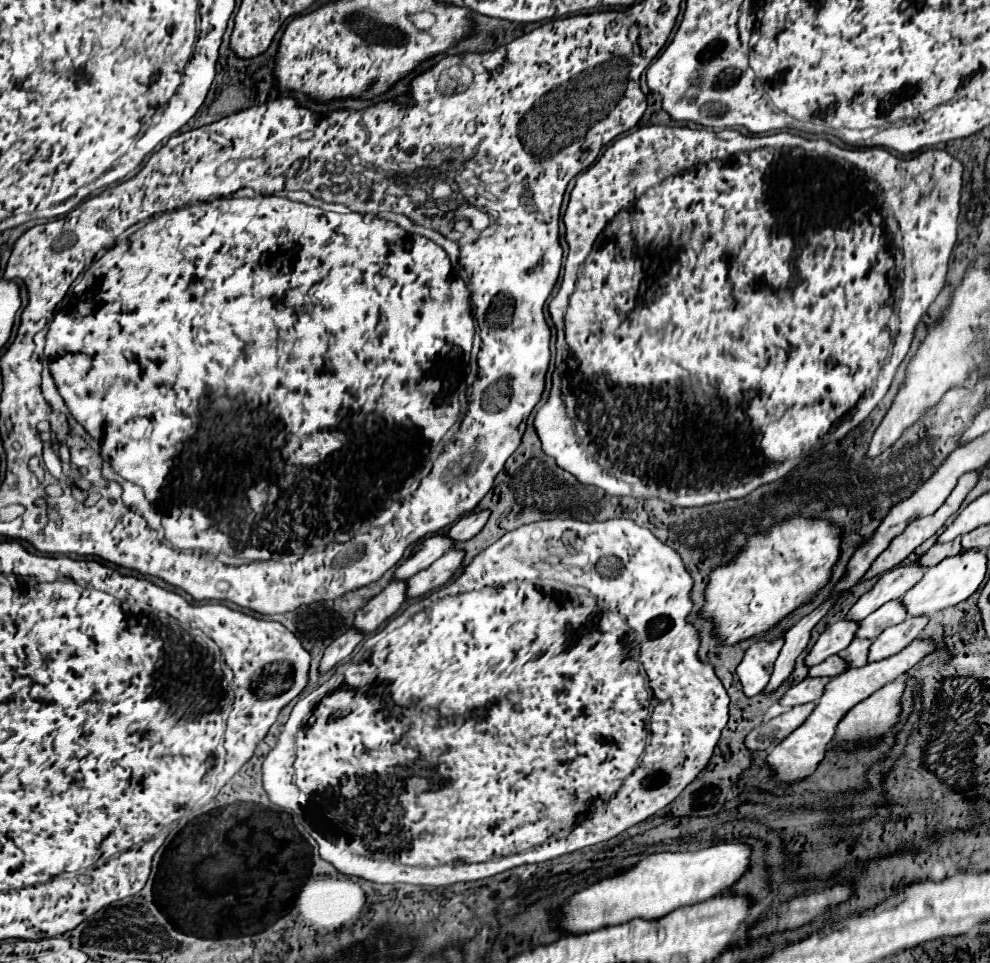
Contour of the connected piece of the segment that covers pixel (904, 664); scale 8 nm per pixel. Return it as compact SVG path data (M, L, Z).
M914 640L910 646L906 646L902 652L894 654L892 658L886 658L886 660L880 660L880 662L872 662L872 664L866 664L862 668L856 668L854 672L844 672L836 678L832 678L826 688L824 688L824 694L822 698L818 700L816 708L812 710L812 714L804 720L802 726L798 726L790 736L786 736L768 756L766 756L766 762L774 768L776 772L776 782L780 784L790 784L790 782L798 782L806 776L810 776L820 760L824 758L824 748L826 744L834 738L834 732L836 732L836 726L838 722L842 720L842 716L846 716L848 710L852 710L858 702L866 700L870 694L874 694L876 690L880 690L884 684L896 680L902 672L910 670L916 662L920 662L926 654L930 654L934 650L932 646L932 640Z

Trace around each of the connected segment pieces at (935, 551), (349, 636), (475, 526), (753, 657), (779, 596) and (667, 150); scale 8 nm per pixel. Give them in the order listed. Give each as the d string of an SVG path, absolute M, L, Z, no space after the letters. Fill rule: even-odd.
M958 538L958 540L952 540L950 544L934 544L926 554L922 554L922 556L918 558L918 564L920 564L922 568L930 568L930 566L938 564L940 560L958 554L960 550L962 550L960 538Z
M350 628L346 634L342 634L338 640L334 640L326 650L324 656L320 660L318 672L324 674L328 670L332 670L338 662L342 662L344 658L348 658L352 654L352 650L364 640L364 636L360 632L354 632L354 628Z
M480 510L480 512L470 512L466 516L462 516L458 522L454 522L446 536L452 540L452 542L466 542L470 538L474 538L480 530L482 530L482 524L486 524L490 512L488 510Z
M784 636L774 638L770 642L754 642L744 652L742 662L738 664L738 676L744 686L744 694L748 698L756 696L766 688L772 676L772 666L780 654L780 648L784 644Z
M792 516L786 522L778 522L768 532L750 536L730 564L718 566L712 572L702 616L714 618L714 632L726 644L736 644L766 632L816 596L816 592L828 582L838 552L840 528L834 528L826 520Z
M646 126L646 128L640 128L640 130L634 130L634 132L630 132L630 134L626 134L626 136L622 136L622 138L618 138L618 140L616 140L616 142L614 142L614 144L612 144L612 146L608 146L608 148L606 148L606 150L604 150L604 154L602 154L602 156L600 156L600 158L598 158L598 162L596 162L596 164L594 164L594 166L590 166L590 168L588 168L588 170L586 170L586 172L584 172L584 174L582 174L582 176L578 176L578 180L576 180L576 186L574 186L574 190L572 190L572 194L570 194L570 204L568 204L568 210L566 210L566 218L564 218L564 224L566 224L566 242L568 242L568 248L570 248L570 250L568 250L568 258L566 258L566 266L564 266L564 278L562 278L562 286L560 286L560 292L558 292L558 296L556 296L556 298L554 298L554 300L552 300L552 304L550 304L550 314L552 314L552 320L554 320L554 324L556 324L556 328L558 328L558 338L562 338L562 340L564 340L564 344L566 344L566 346L568 346L568 350L570 350L570 358L572 358L572 360L564 360L564 364L556 364L556 370L554 370L554 372L552 372L552 392L550 392L550 398L548 398L548 400L546 400L546 404L544 404L544 406L542 406L542 408L540 408L540 410L538 410L538 414L536 414L536 420L534 420L534 428L536 428L536 432L538 432L538 438L540 438L540 442L542 442L542 450L544 450L544 454L548 454L548 456L552 456L552 458L554 458L554 460L556 460L556 464L558 464L558 466L560 466L560 468L562 468L562 470L566 470L566 472L570 472L570 474L572 474L572 476L576 476L576 480L578 480L578 482L582 482L582 484L586 484L586 486L588 486L588 484L590 484L590 486L598 486L598 488L602 488L602 490L604 490L604 492L608 492L608 494L612 494L612 496L634 496L634 498L660 498L660 500L664 500L664 502L670 502L670 504L674 504L674 506L706 506L706 504L716 504L716 502L724 502L724 500L730 500L730 498L742 498L742 496L748 496L748 494L750 494L750 492L752 492L752 490L756 490L756 488L760 488L760 486L764 486L764 484L768 484L768 482L772 482L772 480L774 480L774 478L782 478L782 476L786 476L786 474L788 474L788 472L790 472L790 470L792 470L792 468L794 468L794 466L798 466L798 464L800 464L800 460L802 460L802 458L804 458L804 456L808 456L808 454L810 454L810 452L814 452L814 450L818 450L818 448L822 448L822 446L824 446L824 444L828 444L828 442L832 442L832 440L840 440L840 439L842 439L842 438L844 438L844 437L845 437L845 436L846 436L846 435L847 435L847 434L848 434L848 433L849 433L849 432L850 432L850 431L851 431L851 430L853 430L853 429L855 429L855 428L856 428L856 427L857 427L857 426L859 426L859 425L860 425L860 424L861 424L861 423L862 423L862 422L863 422L863 421L864 421L864 420L866 420L866 418L868 418L868 416L869 416L869 415L870 415L870 414L871 414L871 412L872 412L872 411L873 411L873 410L874 410L874 409L875 409L875 408L876 408L876 406L878 406L878 403L879 403L879 402L880 402L880 401L881 401L881 400L882 400L882 398L883 398L883 397L884 397L884 396L885 396L885 394L886 394L886 392L888 392L888 388L890 388L890 384L892 384L892 380L894 380L894 374L896 374L896 370L898 370L898 366L900 366L900 362L902 362L902 360L904 360L904 358L906 358L906 354L908 354L908 350L910 350L910 344L912 344L912 338L914 338L914 332L916 332L916 326L918 326L918 322L920 322L920 320L922 320L922 316L924 316L924 314L926 314L926 310L928 310L928 306L930 306L930 304L932 304L932 302L934 302L934 300L936 300L936 296L938 296L938 292L940 292L940 290L942 290L942 286L944 286L944 282L946 282L946 272L948 272L948 260L950 260L950 254L952 254L952 248L954 248L954 244L956 244L956 226L958 226L958 224L956 224L956 220L958 220L958 212L960 212L960 188L962 188L962 164L960 164L960 160L956 160L956 158L954 158L954 156L950 156L950 154L948 154L948 152L944 152L944 150L924 150L924 152L920 152L920 154L916 154L916 156L910 156L910 158L902 158L902 156L894 156L894 154L891 154L891 153L890 153L890 152L888 152L888 150L886 150L886 149L885 149L885 148L851 148L851 149L852 149L852 150L848 150L848 156L844 156L844 154L842 154L842 150L840 150L840 148L834 148L834 144L830 144L830 146L828 146L828 150L824 150L824 152L822 152L822 150L806 150L806 148L802 148L802 146L798 146L798 144L796 144L796 142L808 142L808 140L804 140L804 138L796 138L796 136L788 136L788 134L766 134L766 136L742 136L742 134L740 134L740 132L736 132L736 130L718 130L718 132L714 132L714 130L694 130L694 128L670 128L670 126ZM744 162L746 162L746 164L748 164L748 190L732 190L732 192L716 192L716 194L718 194L718 196L714 196L714 192L712 192L712 198L710 198L710 196L708 196L708 198L706 198L706 190L726 190L726 188L720 188L720 186L718 186L718 184L722 184L722 186L724 186L724 184L726 184L726 182L728 182L728 184L732 184L732 182L734 182L734 184L738 184L738 182L740 182L740 184L744 184L744 182L746 182L746 178L744 178L744 172L742 172L742 170L746 170L746 166L744 166ZM696 200L704 200L704 204L706 204L706 200L712 200L712 202L714 202L714 200L718 200L718 206L694 206L694 204L696 204Z

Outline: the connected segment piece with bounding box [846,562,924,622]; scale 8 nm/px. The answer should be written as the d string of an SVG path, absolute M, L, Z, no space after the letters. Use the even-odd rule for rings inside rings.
M916 562L910 566L900 566L900 568L892 568L890 572L884 572L874 584L874 588L868 590L864 596L860 596L860 600L848 610L846 620L860 622L868 614L878 610L882 604L902 598L922 578L922 574L924 570L918 568Z

